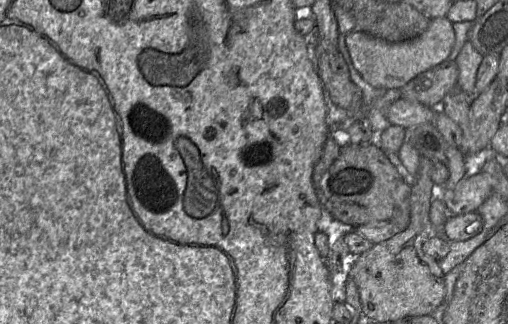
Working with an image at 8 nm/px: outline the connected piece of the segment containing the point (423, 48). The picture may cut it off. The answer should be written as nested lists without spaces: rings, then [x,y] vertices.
[[[445,16],[432,19],[430,26],[420,36],[404,42],[393,43],[362,31],[352,31],[345,36],[354,68],[363,79],[377,88],[402,88],[410,80],[449,58],[455,43],[453,23]]]

